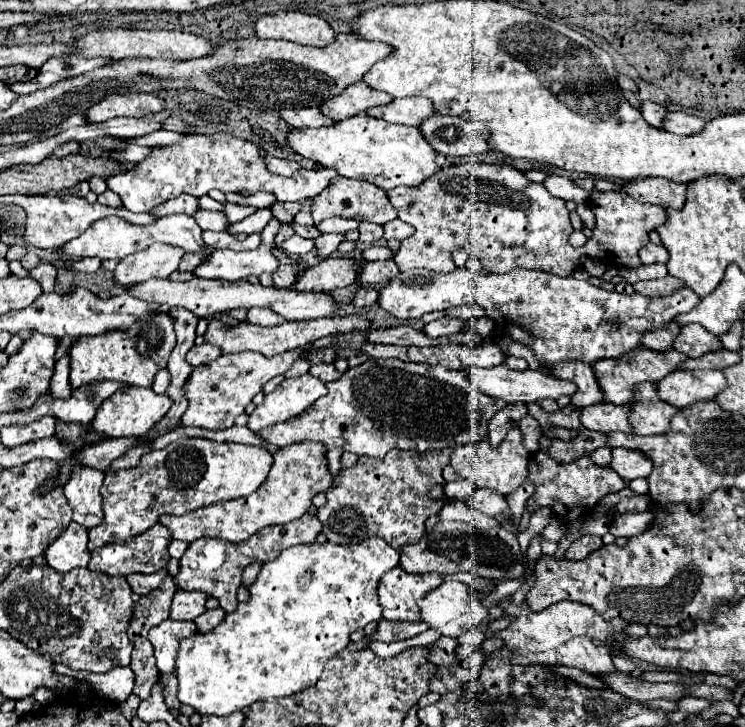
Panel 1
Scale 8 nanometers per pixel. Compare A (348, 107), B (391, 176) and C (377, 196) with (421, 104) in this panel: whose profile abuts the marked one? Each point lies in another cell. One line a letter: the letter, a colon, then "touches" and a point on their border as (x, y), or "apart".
A: touches (378, 105)
B: touches (390, 122)
C: apart

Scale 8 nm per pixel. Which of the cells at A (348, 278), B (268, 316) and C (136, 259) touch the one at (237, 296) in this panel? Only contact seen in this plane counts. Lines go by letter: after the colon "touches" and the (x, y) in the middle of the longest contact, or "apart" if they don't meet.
A: touches (309, 290)
B: touches (270, 310)
C: touches (147, 280)

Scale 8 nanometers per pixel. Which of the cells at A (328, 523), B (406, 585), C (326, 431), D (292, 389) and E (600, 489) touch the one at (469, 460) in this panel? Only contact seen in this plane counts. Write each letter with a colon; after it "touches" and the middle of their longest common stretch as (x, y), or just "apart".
A: touches (450, 455)
B: apart
C: touches (470, 443)
D: apart
E: touches (528, 467)

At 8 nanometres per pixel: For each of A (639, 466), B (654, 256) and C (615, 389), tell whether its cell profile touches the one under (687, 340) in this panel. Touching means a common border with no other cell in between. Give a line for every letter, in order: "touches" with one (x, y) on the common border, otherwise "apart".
A: apart
B: apart
C: touches (680, 352)

